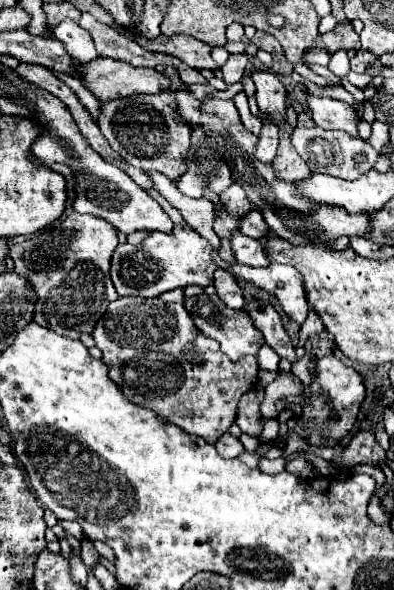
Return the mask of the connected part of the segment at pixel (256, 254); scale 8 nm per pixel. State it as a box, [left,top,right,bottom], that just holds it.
[232,232,270,266]

